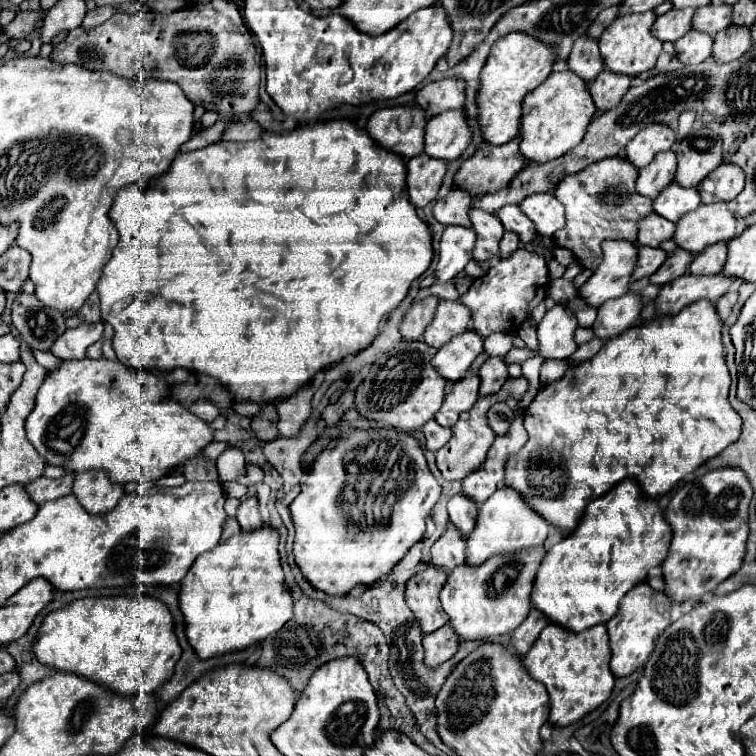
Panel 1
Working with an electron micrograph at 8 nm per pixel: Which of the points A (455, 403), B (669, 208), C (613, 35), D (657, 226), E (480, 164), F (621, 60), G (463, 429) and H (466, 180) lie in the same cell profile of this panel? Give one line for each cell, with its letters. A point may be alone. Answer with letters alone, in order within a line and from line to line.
A
B
C F
D
E H
G

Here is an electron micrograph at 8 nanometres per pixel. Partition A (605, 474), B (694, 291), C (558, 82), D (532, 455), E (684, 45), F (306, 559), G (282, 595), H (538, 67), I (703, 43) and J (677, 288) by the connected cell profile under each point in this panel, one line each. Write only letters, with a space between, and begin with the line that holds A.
A D
B J
C
E I
F
G
H

